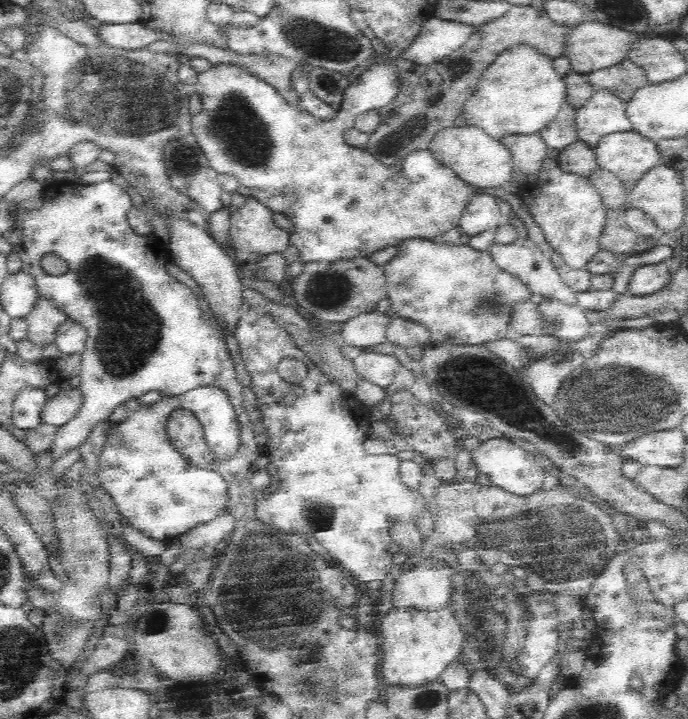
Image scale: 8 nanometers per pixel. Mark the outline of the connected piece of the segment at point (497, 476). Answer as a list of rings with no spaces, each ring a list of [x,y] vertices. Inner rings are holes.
[[[494,438],[482,441],[476,449],[471,451],[471,460],[480,474],[486,474],[493,486],[498,486],[518,496],[531,496],[543,488],[546,477],[542,469],[540,458],[528,456],[528,452],[512,444],[508,438]]]

